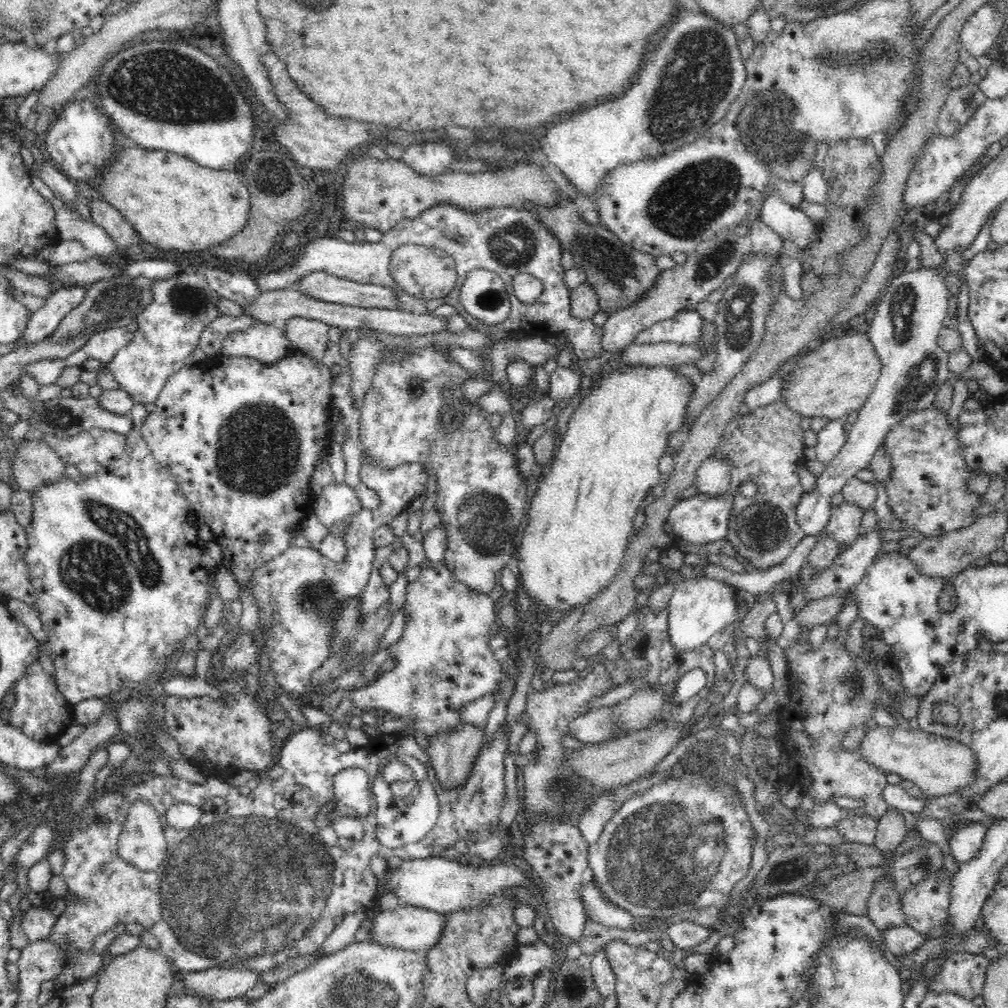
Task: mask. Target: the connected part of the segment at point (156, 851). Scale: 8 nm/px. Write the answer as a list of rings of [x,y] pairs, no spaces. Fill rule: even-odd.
[[[138,799],[130,806],[117,851],[126,862],[144,872],[156,870],[165,860],[167,846],[163,825],[148,800]]]

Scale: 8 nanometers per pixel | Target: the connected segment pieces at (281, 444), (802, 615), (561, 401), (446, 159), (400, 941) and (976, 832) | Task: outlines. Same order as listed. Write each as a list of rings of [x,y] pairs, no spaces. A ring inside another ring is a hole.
[[[295,349],[290,350],[284,358],[278,359],[275,363],[263,363],[255,358],[229,357],[224,354],[210,356],[203,362],[192,365],[192,367],[184,366],[184,368],[171,374],[170,378],[167,378],[162,392],[156,399],[155,409],[149,413],[140,428],[154,458],[179,484],[181,492],[187,496],[196,513],[204,515],[205,524],[214,533],[213,541],[222,547],[222,565],[232,572],[240,589],[249,584],[258,566],[277,558],[293,545],[293,540],[298,536],[295,529],[306,519],[306,504],[310,497],[313,497],[311,491],[312,476],[319,458],[322,457],[322,452],[326,451],[330,443],[330,432],[326,429],[326,422],[328,422],[331,405],[334,403],[334,399],[331,397],[332,379],[330,367],[326,367],[322,360],[316,362],[313,358],[308,358]],[[264,536],[269,537],[268,542],[260,543]]]
[[[835,595],[810,600],[810,602],[804,604],[804,608],[800,612],[794,613],[794,618],[799,622],[801,628],[810,631],[814,626],[833,622],[837,614],[842,610],[842,605],[845,605],[847,601],[848,598]]]
[[[557,366],[554,372],[549,374],[549,397],[557,402],[555,414],[562,412],[570,400],[578,393],[581,384],[580,376],[571,368]]]
[[[438,142],[408,146],[403,149],[403,154],[402,162],[422,176],[444,174],[448,172],[454,160],[462,160],[458,159],[456,153],[452,152],[446,144],[438,144]]]
[[[403,904],[394,910],[377,910],[372,920],[368,922],[372,935],[370,940],[376,941],[378,945],[420,951],[426,955],[438,944],[438,938],[442,936],[444,930],[444,922],[446,922],[444,914],[412,905]]]
[[[971,821],[970,824],[966,824],[962,828],[956,828],[952,832],[949,846],[951,848],[951,854],[957,862],[960,864],[970,862],[978,854],[980,848],[982,848],[987,830],[988,828],[983,824],[983,821]]]

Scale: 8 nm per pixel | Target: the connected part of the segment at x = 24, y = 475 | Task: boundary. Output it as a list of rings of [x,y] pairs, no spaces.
[[[31,437],[18,448],[12,463],[13,476],[19,489],[30,494],[38,486],[62,480],[65,472],[65,463],[60,455],[43,440],[37,441]]]

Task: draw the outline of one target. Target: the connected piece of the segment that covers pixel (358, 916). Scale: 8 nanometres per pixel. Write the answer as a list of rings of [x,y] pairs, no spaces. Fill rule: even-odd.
[[[365,911],[348,913],[344,916],[340,924],[335,926],[332,934],[324,940],[323,946],[319,949],[320,956],[330,956],[339,950],[344,950],[351,942],[357,930],[368,922]]]

